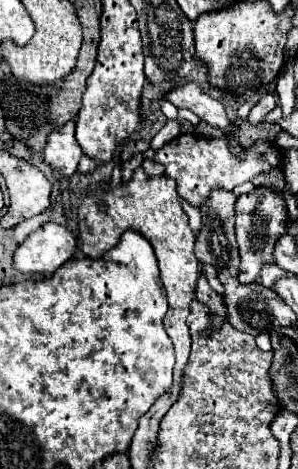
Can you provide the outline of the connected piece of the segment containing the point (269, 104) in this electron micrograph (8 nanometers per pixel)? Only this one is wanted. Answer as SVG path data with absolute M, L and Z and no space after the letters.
M265 97L265 99L261 99L253 109L251 109L251 113L249 113L249 123L251 125L259 125L259 123L263 123L265 121L265 117L267 117L267 113L271 111L275 107L275 99L273 97Z

